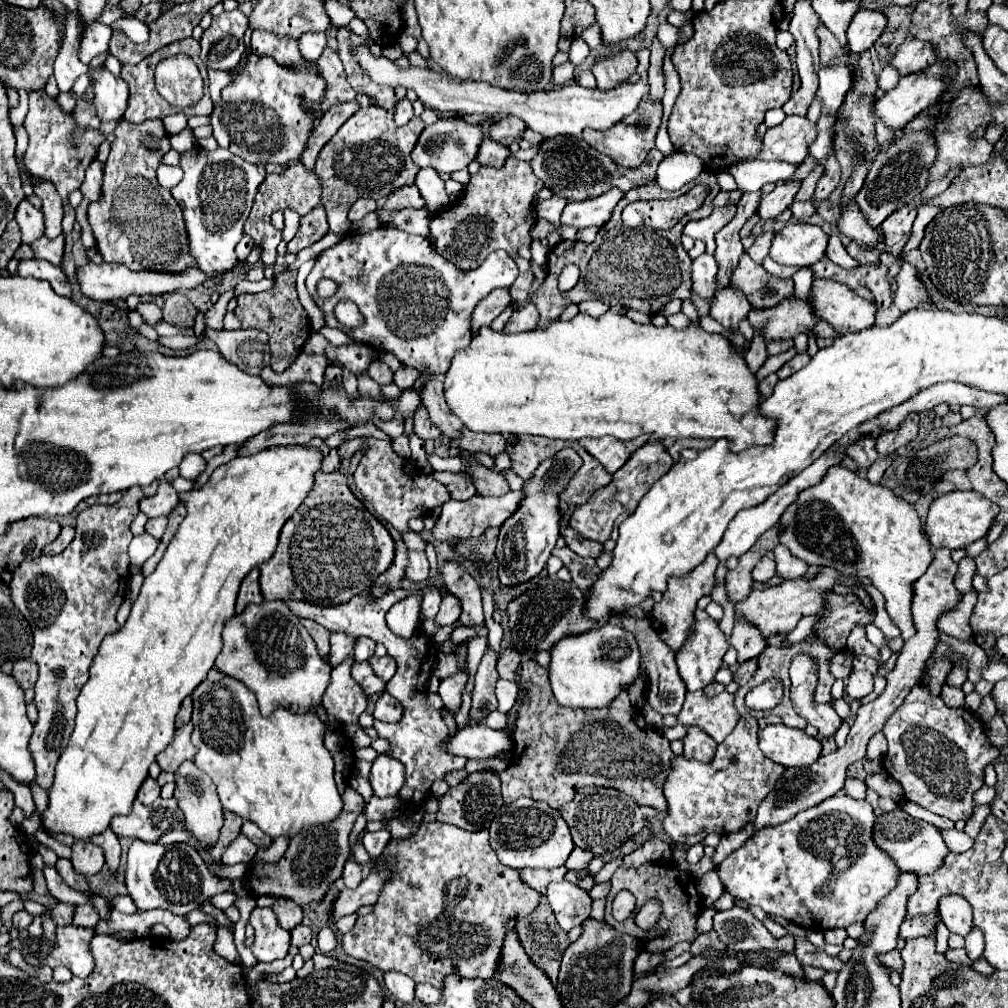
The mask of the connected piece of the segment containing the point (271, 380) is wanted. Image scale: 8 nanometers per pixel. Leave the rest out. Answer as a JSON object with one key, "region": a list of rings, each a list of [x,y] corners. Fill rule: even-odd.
{"region":[[[301,351],[294,358],[294,364],[286,372],[274,374],[274,370],[270,366],[266,366],[266,368],[262,368],[260,376],[264,380],[268,380],[266,382],[268,386],[288,386],[288,384],[298,382],[298,380],[308,380],[308,382],[321,389],[324,385],[326,366],[328,366],[326,356],[322,356],[322,354],[306,354],[306,352]]]}

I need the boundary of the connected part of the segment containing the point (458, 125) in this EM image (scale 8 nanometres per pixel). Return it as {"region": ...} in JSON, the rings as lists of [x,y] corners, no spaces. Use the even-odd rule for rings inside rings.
{"region":[[[460,116],[458,118],[446,118],[446,120],[438,120],[432,126],[426,126],[424,132],[418,138],[418,144],[414,146],[412,152],[412,160],[416,166],[420,168],[434,168],[438,172],[454,172],[454,170],[462,170],[466,168],[478,152],[478,146],[482,142],[482,130],[480,126],[470,126],[466,124]]]}

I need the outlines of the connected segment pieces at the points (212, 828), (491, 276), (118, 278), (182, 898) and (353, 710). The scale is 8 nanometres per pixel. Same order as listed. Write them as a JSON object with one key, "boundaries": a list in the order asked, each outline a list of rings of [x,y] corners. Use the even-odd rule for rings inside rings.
{"boundaries":[[[[184,762],[178,770],[176,770],[176,800],[178,806],[182,808],[184,816],[186,816],[186,832],[190,832],[192,836],[196,836],[202,844],[202,848],[214,844],[218,840],[218,830],[222,828],[222,804],[218,800],[218,792],[210,780],[210,776],[206,776],[194,762]]],[[[376,228],[372,232],[360,234],[360,232],[352,232],[346,234],[338,244],[334,244],[332,248],[324,250],[318,258],[316,258],[316,266],[310,272],[306,286],[308,292],[312,296],[312,300],[322,308],[324,316],[326,316],[326,326],[330,328],[342,328],[342,324],[334,318],[334,306],[340,300],[354,300],[360,308],[360,312],[364,314],[366,322],[364,326],[356,328],[356,330],[346,330],[342,328],[348,336],[352,336],[354,340],[366,342],[378,350],[384,352],[392,352],[400,358],[402,364],[412,366],[412,368],[428,368],[434,374],[444,374],[450,366],[452,356],[470,344],[472,332],[470,332],[470,314],[474,310],[474,306],[486,298],[494,288],[508,288],[512,286],[512,282],[518,276],[518,266],[516,262],[502,250],[492,252],[488,256],[488,260],[478,266],[476,270],[470,272],[462,272],[458,270],[454,264],[450,264],[444,256],[440,256],[432,246],[430,240],[426,240],[424,236],[414,236],[396,228]],[[322,278],[332,278],[340,284],[340,290],[336,292],[336,296],[328,298],[328,300],[320,300],[316,294],[316,284]]],[[[86,264],[84,268],[78,268],[78,282],[82,294],[94,298],[94,300],[126,300],[132,294],[144,296],[164,296],[172,292],[186,292],[206,282],[206,272],[200,268],[186,268],[186,272],[174,274],[174,272],[130,272],[124,264]]],[[[134,840],[128,850],[126,886],[138,910],[162,908],[162,910],[180,910],[184,914],[194,908],[200,908],[204,900],[208,900],[218,892],[226,892],[228,888],[224,880],[218,880],[210,874],[202,856],[190,844],[180,842],[180,844],[160,846],[160,844],[146,844],[140,840]]],[[[344,660],[332,670],[332,682],[324,696],[324,708],[342,724],[356,724],[366,710],[368,700],[362,686],[350,676],[352,660]]]]}

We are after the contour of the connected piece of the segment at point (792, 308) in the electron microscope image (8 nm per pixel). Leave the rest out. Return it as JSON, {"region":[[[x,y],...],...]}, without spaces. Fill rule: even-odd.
{"region":[[[792,296],[774,308],[752,310],[748,322],[766,342],[794,340],[800,332],[808,332],[816,324],[816,316],[812,314],[808,300],[796,300]]]}

